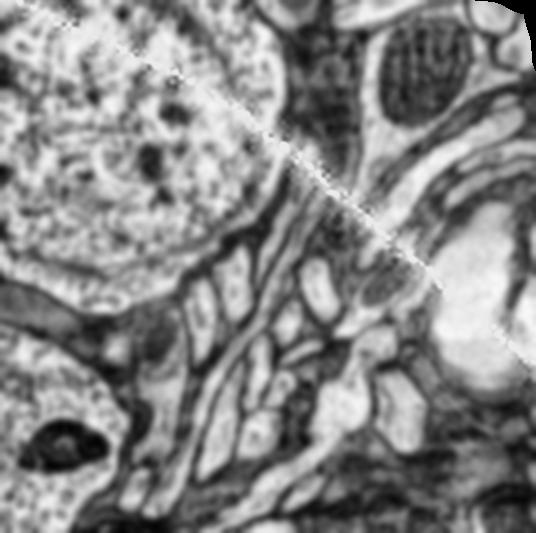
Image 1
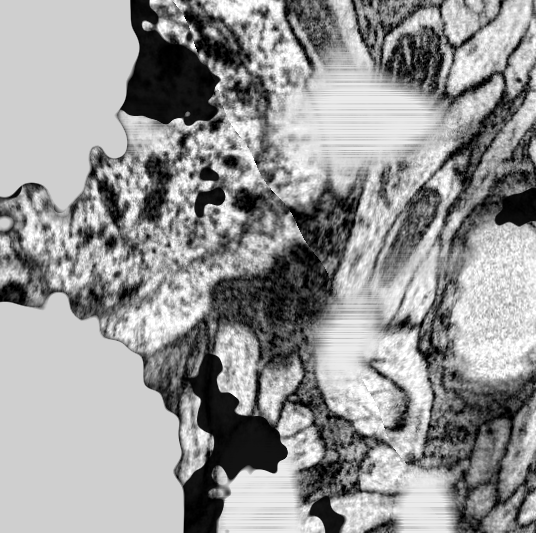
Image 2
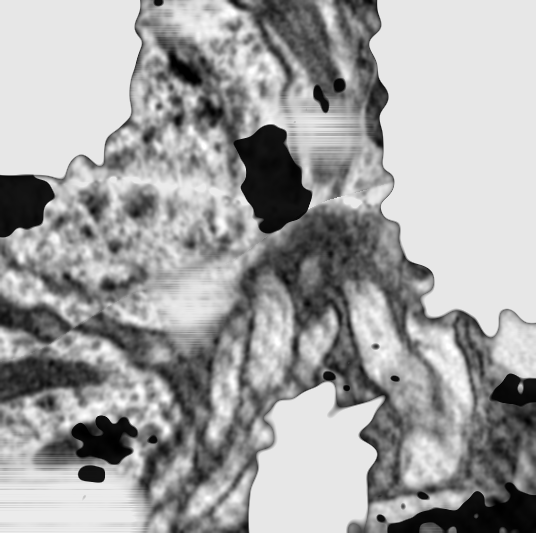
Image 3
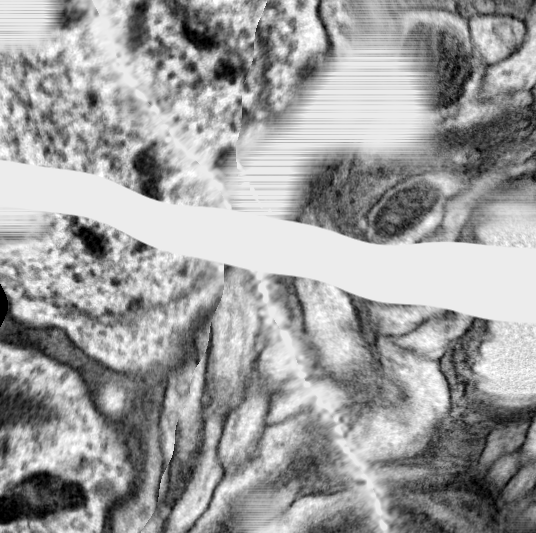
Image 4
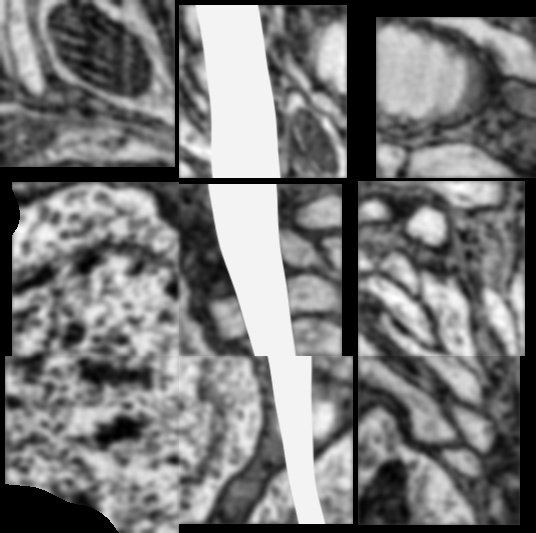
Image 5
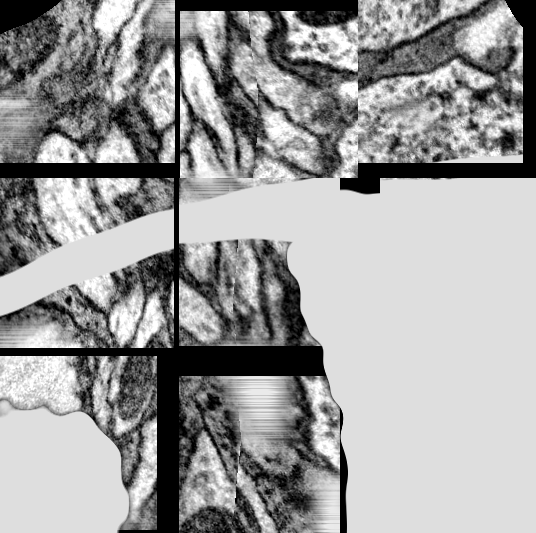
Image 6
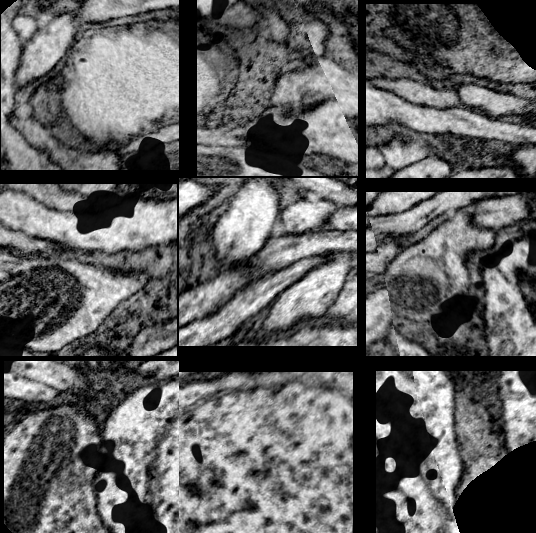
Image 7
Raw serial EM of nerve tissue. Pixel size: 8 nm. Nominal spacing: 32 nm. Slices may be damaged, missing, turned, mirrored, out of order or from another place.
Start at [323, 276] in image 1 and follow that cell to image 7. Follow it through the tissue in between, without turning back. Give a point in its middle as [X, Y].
[243, 229]

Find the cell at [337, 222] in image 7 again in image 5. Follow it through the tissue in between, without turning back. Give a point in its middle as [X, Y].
[409, 312]

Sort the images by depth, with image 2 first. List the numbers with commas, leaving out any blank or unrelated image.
2, 3, 4, 5, 6, 1, 7

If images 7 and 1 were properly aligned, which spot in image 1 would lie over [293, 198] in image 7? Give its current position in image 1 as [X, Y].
[306, 319]

